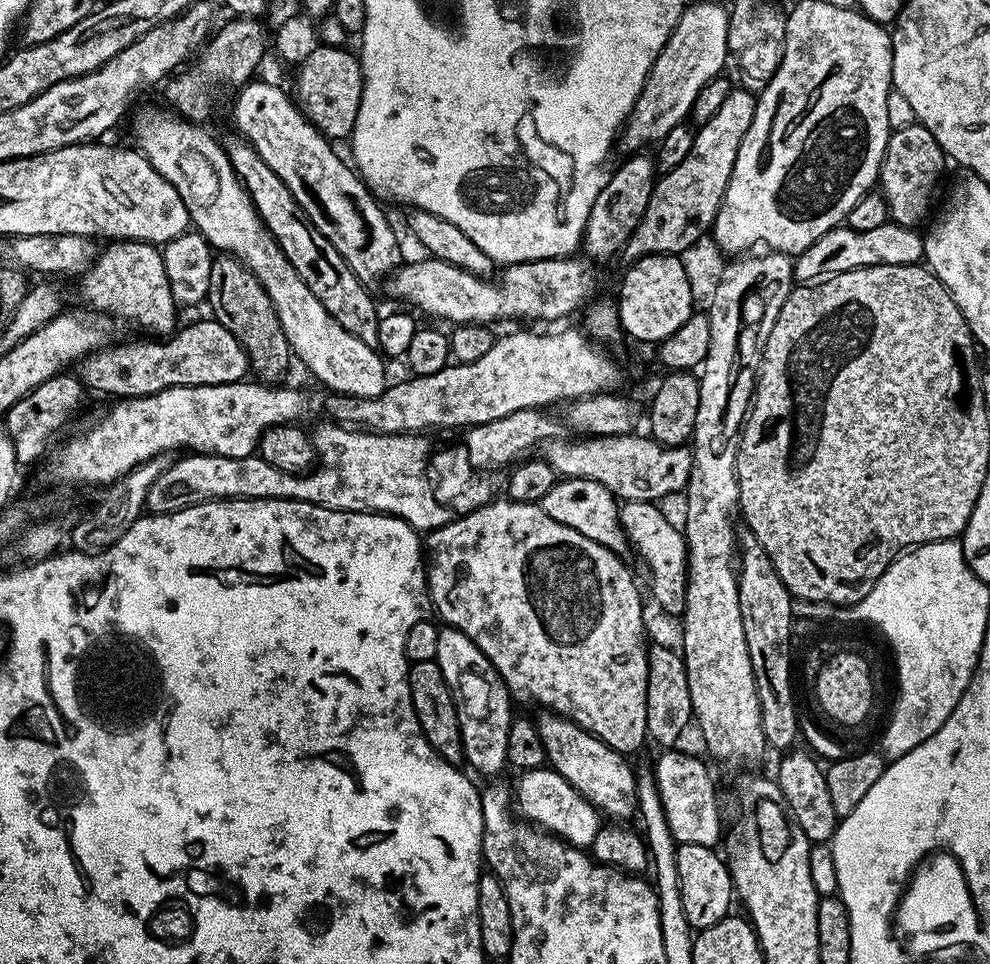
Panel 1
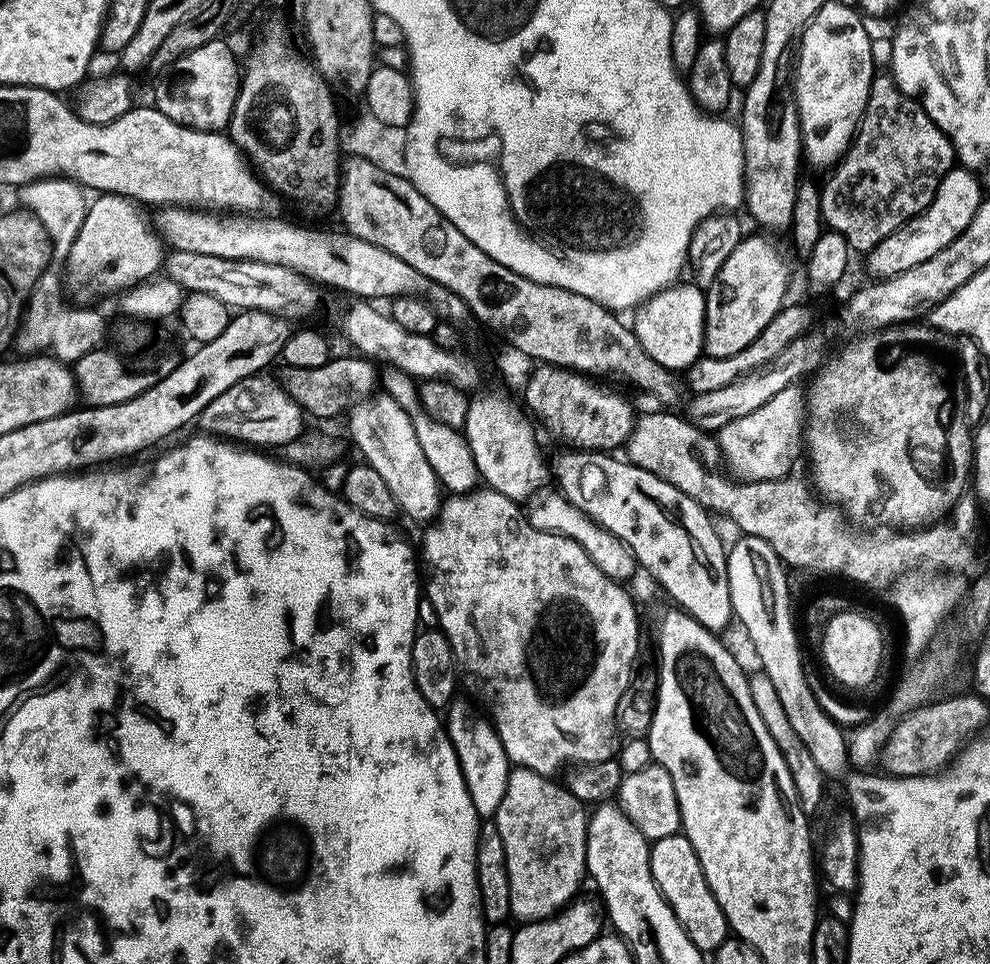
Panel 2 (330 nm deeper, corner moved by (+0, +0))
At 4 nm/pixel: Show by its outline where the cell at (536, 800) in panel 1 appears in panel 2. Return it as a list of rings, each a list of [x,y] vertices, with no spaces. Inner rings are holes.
[[[513,767],[508,773],[506,782],[506,794],[502,794],[502,806],[498,806],[494,823],[498,834],[502,834],[502,846],[506,846],[506,870],[510,878],[510,913],[517,916],[520,922],[539,922],[547,920],[549,916],[555,916],[577,895],[580,888],[580,879],[586,876],[586,846],[588,845],[588,818],[586,806],[563,783],[555,784],[555,779],[542,776],[529,768]]]

